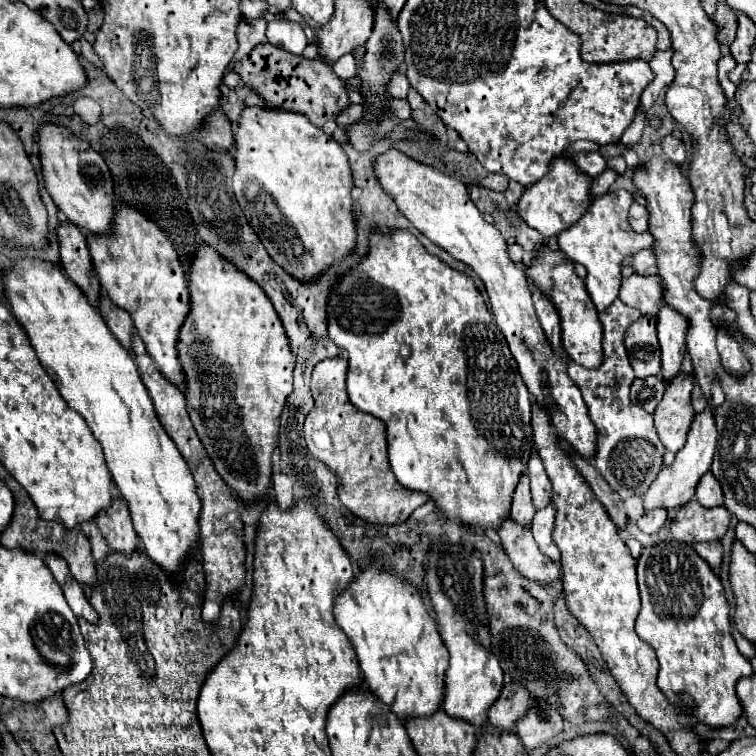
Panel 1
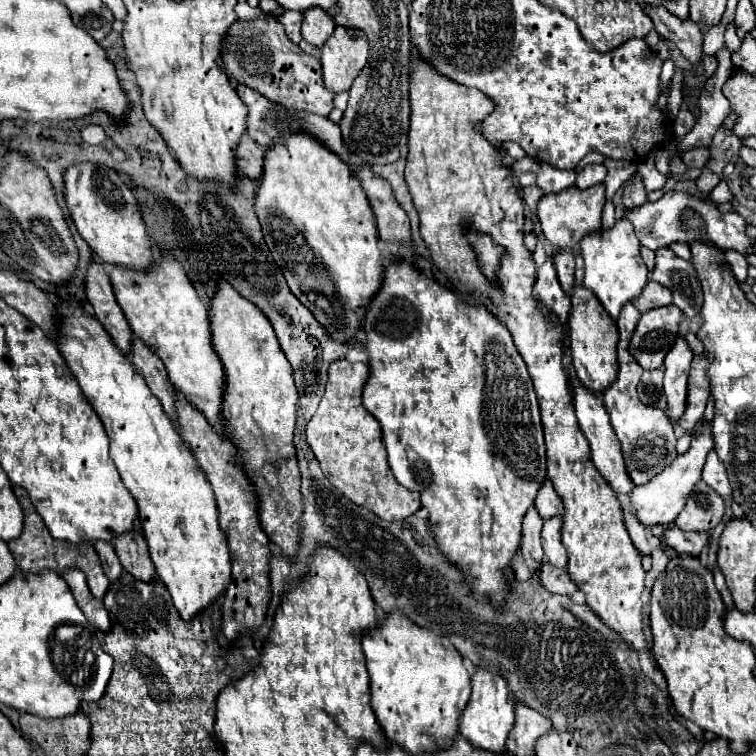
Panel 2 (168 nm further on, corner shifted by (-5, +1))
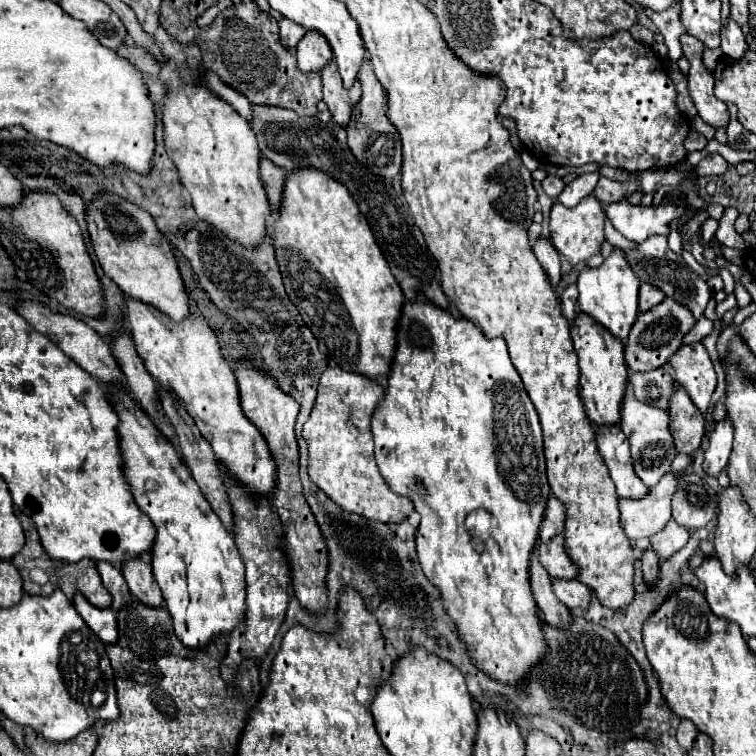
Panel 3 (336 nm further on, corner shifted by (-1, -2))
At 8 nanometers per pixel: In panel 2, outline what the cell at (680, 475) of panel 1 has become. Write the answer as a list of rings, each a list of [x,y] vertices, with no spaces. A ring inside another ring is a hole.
[[[703,427],[699,431],[699,435],[695,435],[691,439],[691,447],[685,455],[679,455],[673,463],[669,463],[669,467],[665,467],[665,471],[661,471],[659,475],[655,475],[649,483],[635,487],[631,491],[631,503],[633,503],[633,511],[635,517],[645,525],[667,525],[673,523],[675,517],[681,513],[681,509],[685,507],[685,501],[689,497],[689,493],[693,491],[693,485],[701,479],[701,469],[705,465],[705,457],[707,453],[713,449],[713,437],[709,435],[709,427]]]

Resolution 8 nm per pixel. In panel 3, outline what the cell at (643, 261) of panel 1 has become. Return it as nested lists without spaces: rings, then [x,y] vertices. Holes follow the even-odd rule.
[[[649,238],[649,240],[645,240],[641,246],[637,246],[635,252],[631,252],[627,256],[627,260],[629,260],[629,264],[633,264],[633,270],[641,280],[657,286],[659,290],[665,292],[667,298],[673,298],[675,302],[687,306],[695,318],[701,318],[701,314],[707,306],[707,300],[711,298],[711,288],[707,286],[707,282],[699,274],[695,274],[683,262],[681,256],[671,252],[671,248],[667,246],[667,238]]]

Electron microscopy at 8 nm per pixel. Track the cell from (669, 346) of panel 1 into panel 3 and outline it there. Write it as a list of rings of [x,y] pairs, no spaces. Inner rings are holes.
[[[675,382],[675,390],[669,398],[669,430],[675,440],[675,448],[685,454],[693,454],[703,438],[705,420],[693,406],[689,394]]]

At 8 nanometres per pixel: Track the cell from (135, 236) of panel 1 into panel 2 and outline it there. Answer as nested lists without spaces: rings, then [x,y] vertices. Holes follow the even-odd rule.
[[[163,257],[149,273],[113,267],[111,285],[119,307],[123,309],[133,333],[143,339],[167,367],[169,379],[211,425],[225,425],[221,415],[221,397],[225,393],[225,369],[211,343],[209,313],[185,275],[181,263]]]

